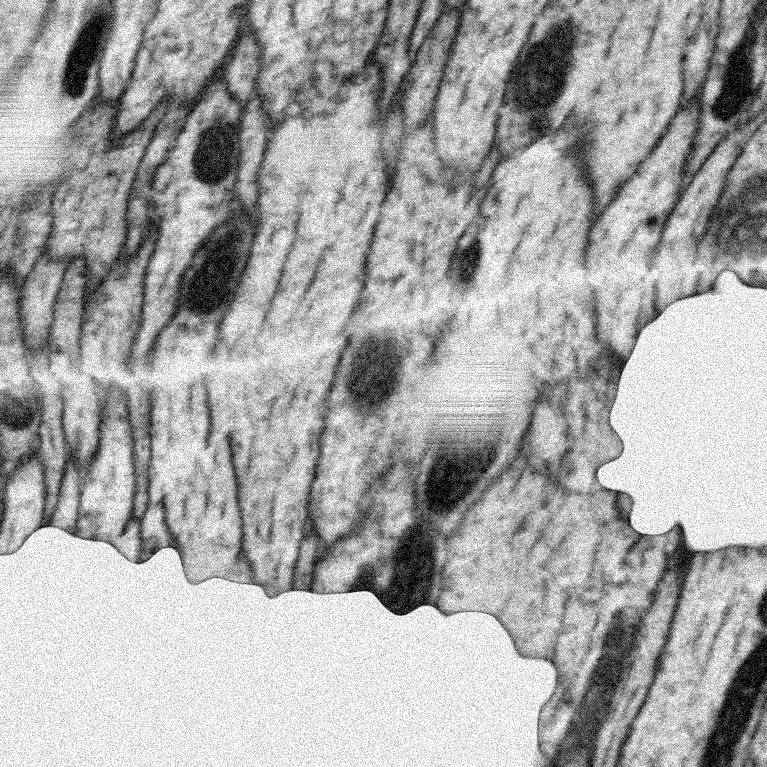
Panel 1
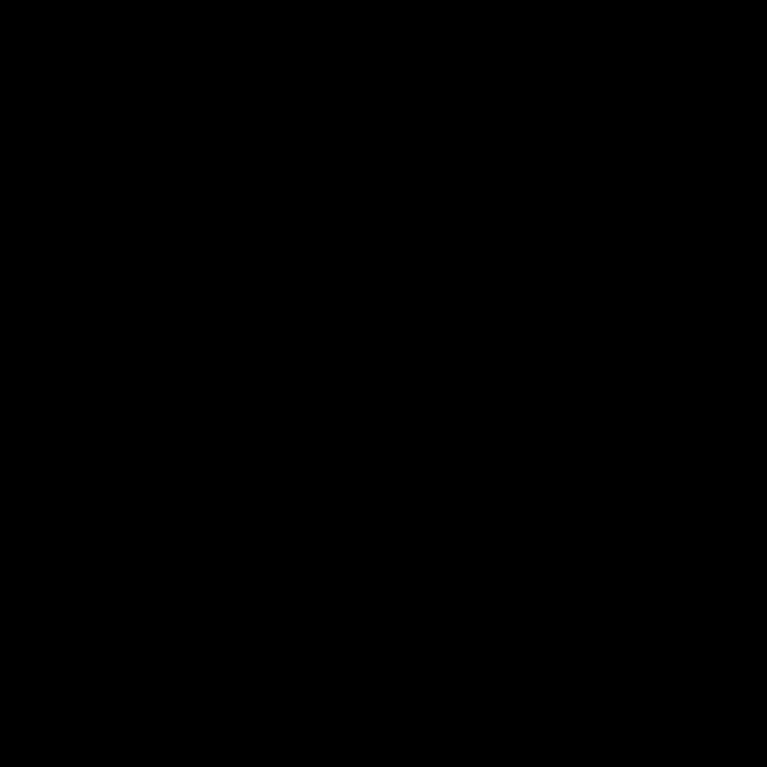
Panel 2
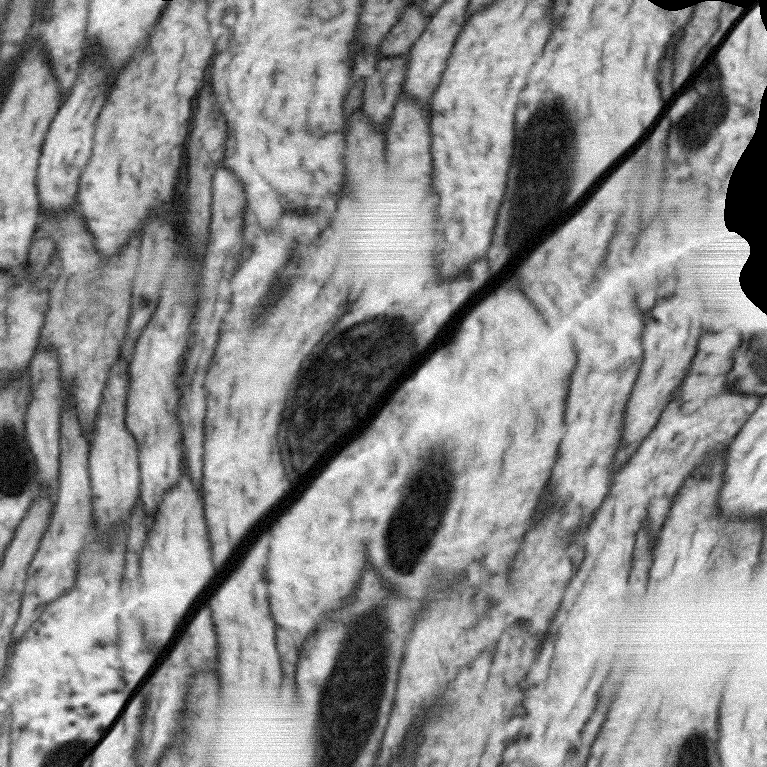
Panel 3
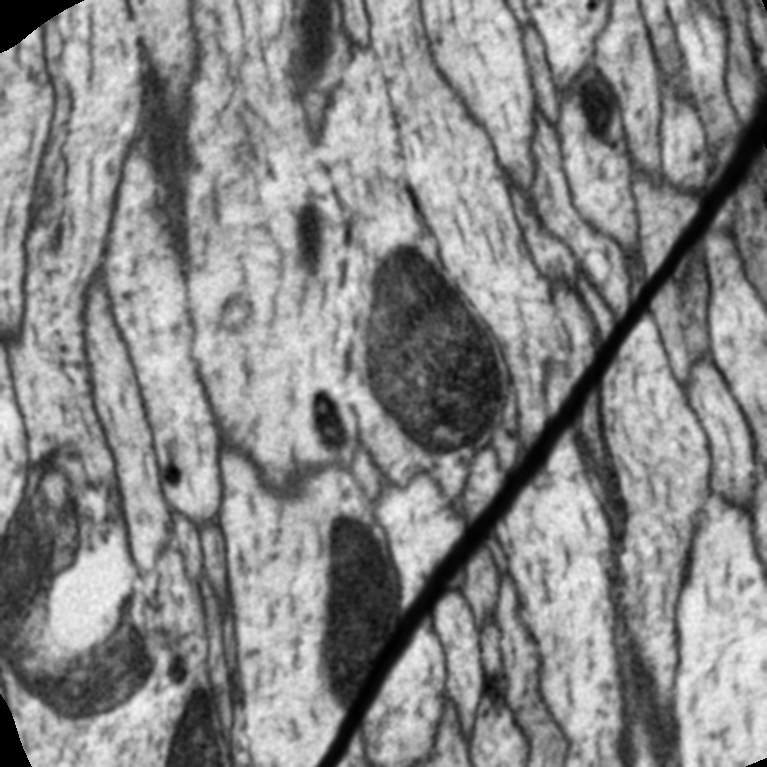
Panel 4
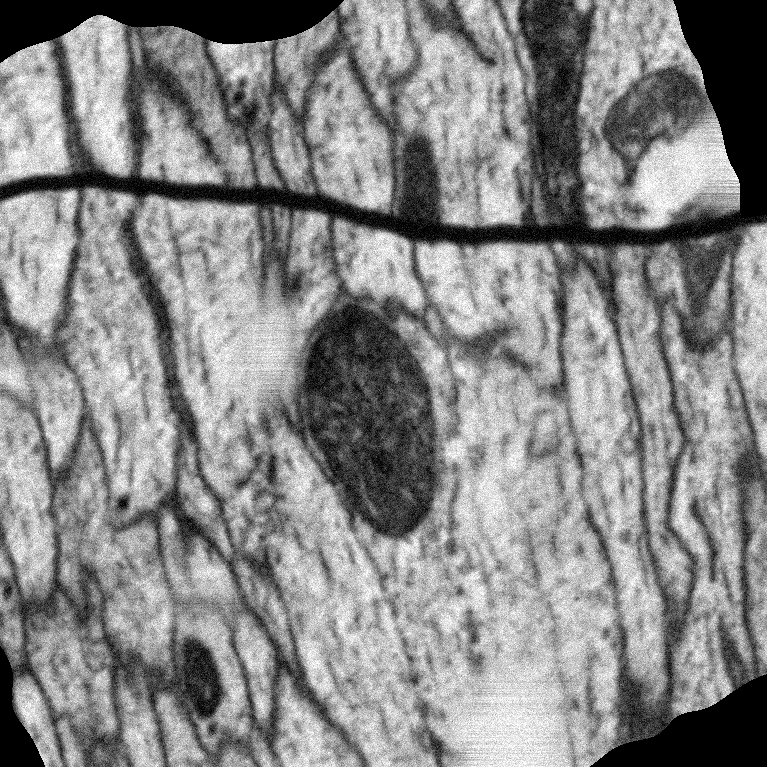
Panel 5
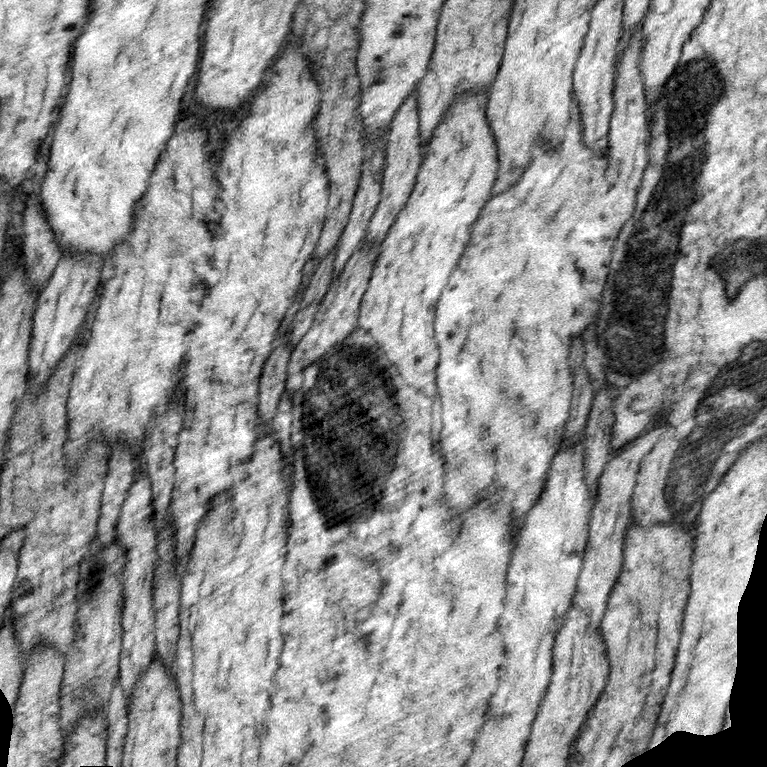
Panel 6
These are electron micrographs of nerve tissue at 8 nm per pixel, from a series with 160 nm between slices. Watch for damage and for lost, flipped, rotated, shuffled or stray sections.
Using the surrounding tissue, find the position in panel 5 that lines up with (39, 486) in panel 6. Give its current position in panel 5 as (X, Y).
(120, 623)

